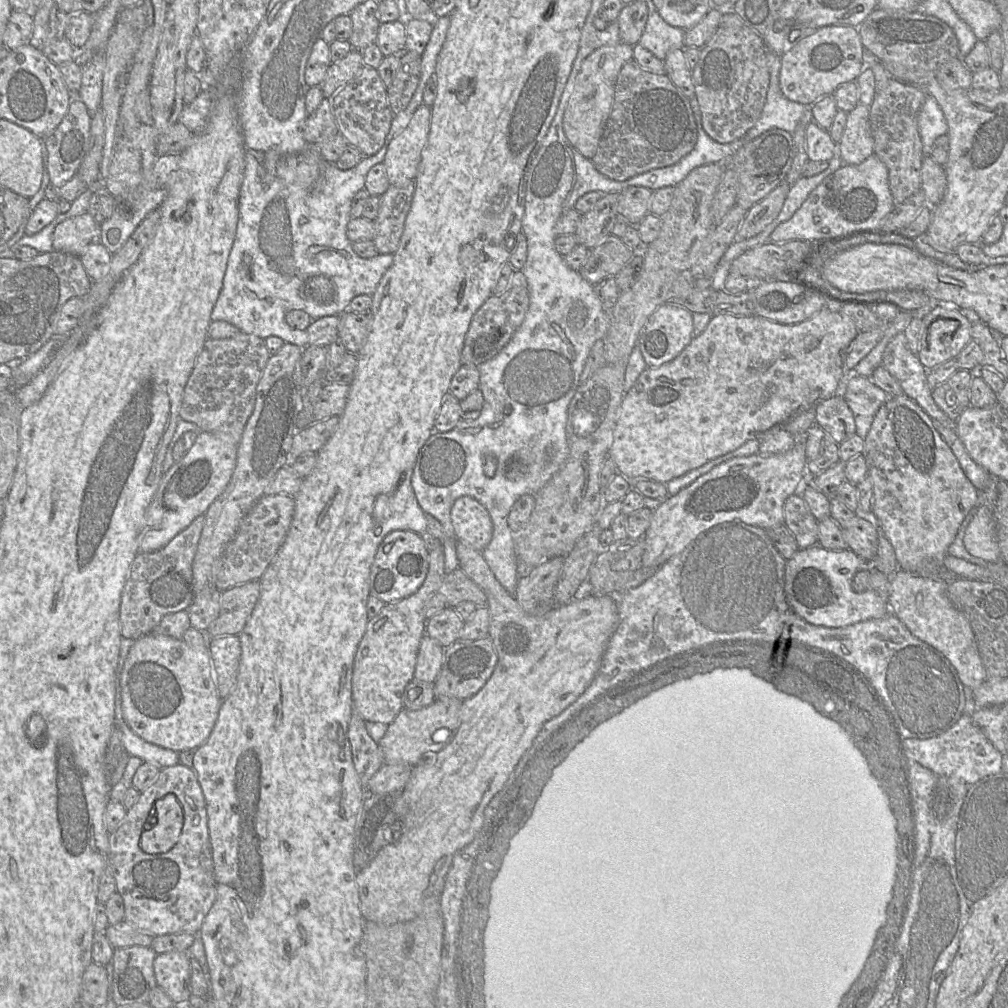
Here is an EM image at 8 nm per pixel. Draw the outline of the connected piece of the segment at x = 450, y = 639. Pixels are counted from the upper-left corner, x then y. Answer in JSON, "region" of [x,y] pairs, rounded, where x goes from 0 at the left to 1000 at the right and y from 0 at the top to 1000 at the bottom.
{"region":[[[443,602],[425,615],[423,629],[434,635],[439,642],[444,642],[455,635],[460,617],[448,602]]]}

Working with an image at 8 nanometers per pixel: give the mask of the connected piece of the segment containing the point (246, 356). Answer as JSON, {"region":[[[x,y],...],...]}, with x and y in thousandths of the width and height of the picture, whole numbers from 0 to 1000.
{"region":[[[236,330],[222,336],[206,335],[186,378],[178,414],[195,422],[197,428],[224,431],[236,441],[253,403],[254,384],[268,351],[263,337],[251,331]]]}

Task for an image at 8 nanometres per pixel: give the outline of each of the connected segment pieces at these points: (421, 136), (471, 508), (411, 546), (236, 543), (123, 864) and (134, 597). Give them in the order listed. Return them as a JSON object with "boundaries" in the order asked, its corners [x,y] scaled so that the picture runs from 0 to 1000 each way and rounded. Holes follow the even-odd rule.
{"boundaries":[[[[417,104],[405,125],[387,141],[380,163],[387,184],[412,182],[428,123],[428,106]]],[[[467,492],[454,494],[447,505],[453,537],[478,548],[489,532],[489,519],[483,505]]],[[[393,526],[377,540],[367,567],[367,591],[382,599],[395,597],[415,586],[422,576],[426,563],[426,545],[420,533],[410,527]]],[[[284,490],[259,493],[239,517],[230,536],[213,558],[209,581],[222,586],[248,576],[257,576],[280,543],[293,506],[293,495]]],[[[174,758],[159,763],[155,774],[140,785],[124,813],[109,826],[107,862],[122,891],[124,912],[153,931],[164,927],[196,927],[214,891],[205,798],[191,762]],[[173,788],[182,803],[183,816],[176,836],[163,846],[145,846],[139,839],[143,817],[157,793]]],[[[197,512],[160,545],[135,551],[120,589],[118,615],[122,633],[135,635],[151,627],[164,610],[187,604],[192,592],[190,558],[201,522],[202,512]]]]}

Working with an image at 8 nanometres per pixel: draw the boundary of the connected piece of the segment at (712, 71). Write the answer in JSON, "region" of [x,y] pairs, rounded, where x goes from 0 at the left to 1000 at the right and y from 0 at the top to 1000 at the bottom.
{"region":[[[725,9],[715,10],[717,14],[712,29],[694,49],[687,78],[697,127],[707,139],[718,143],[737,137],[754,116],[761,96],[764,71],[762,48],[757,37]]]}

